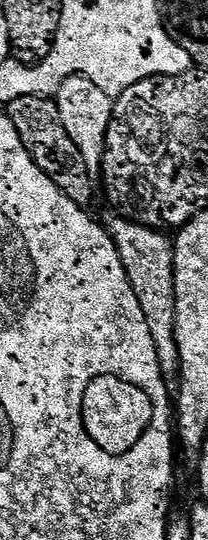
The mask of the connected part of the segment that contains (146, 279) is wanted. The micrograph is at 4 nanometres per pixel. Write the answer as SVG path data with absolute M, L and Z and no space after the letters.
M115 219L109 223L109 234L111 240L115 242L115 247L119 250L119 256L123 262L123 268L127 274L127 279L131 282L133 293L145 313L145 321L149 325L149 333L153 333L153 341L157 349L159 366L163 368L164 376L171 377L175 370L180 370L179 345L175 340L175 266L173 257L175 248L170 238L166 239L162 235L163 231L152 226L147 226L143 222L131 219Z

